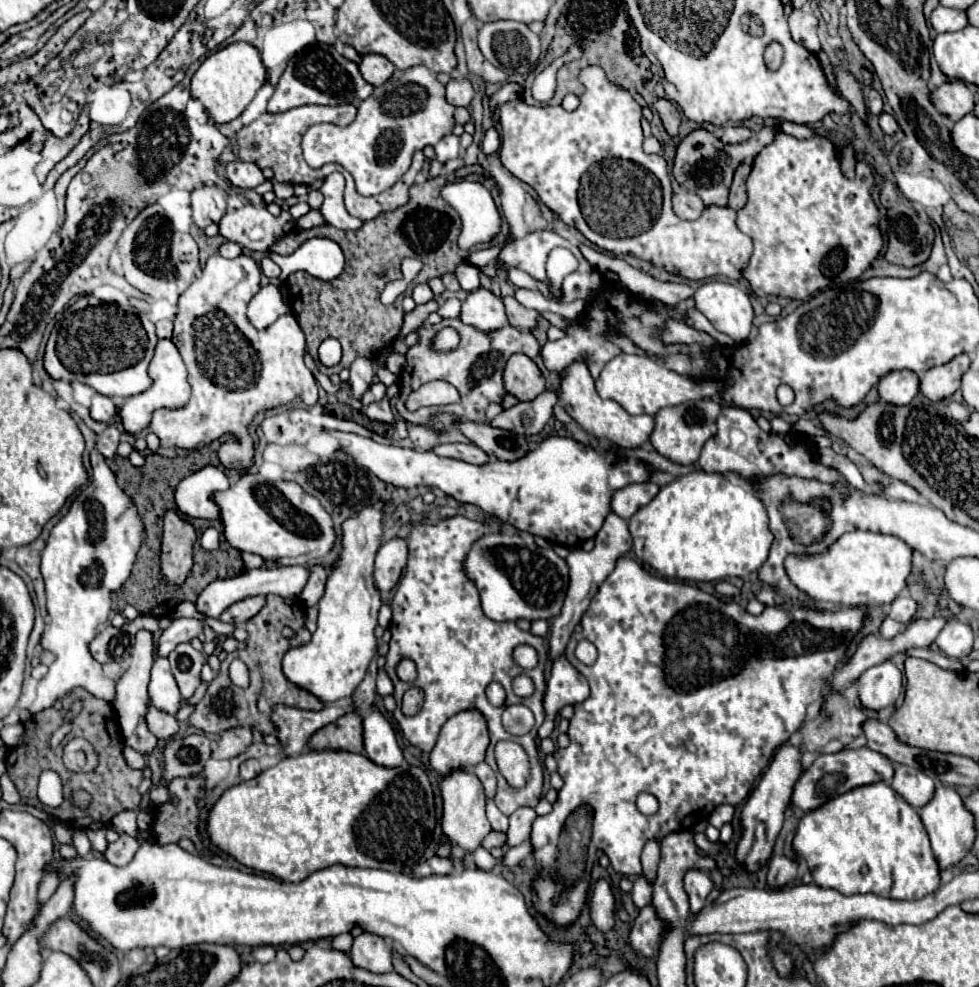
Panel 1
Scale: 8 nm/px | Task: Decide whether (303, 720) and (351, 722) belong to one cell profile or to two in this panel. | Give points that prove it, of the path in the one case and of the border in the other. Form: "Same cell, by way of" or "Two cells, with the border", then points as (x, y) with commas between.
Two cells, with the border (308, 749), (310, 739), (316, 731), (337, 721), (346, 713), (356, 710)

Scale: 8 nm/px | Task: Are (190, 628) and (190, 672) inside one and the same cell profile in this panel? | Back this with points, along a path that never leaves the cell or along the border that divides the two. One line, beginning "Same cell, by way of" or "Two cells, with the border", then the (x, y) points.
Two cells, with the border (167, 658), (172, 654), (172, 651), (176, 650), (177, 646), (180, 646), (180, 643), (190, 642)

